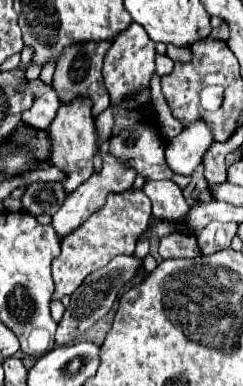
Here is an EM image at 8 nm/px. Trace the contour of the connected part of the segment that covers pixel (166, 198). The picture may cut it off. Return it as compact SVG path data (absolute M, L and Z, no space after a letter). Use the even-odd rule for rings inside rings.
M155 180L155 182L147 182L143 192L151 200L155 218L179 226L179 234L185 236L195 234L195 230L187 230L187 226L183 226L183 218L187 218L189 204L185 202L181 188L177 184L173 184L171 180Z

